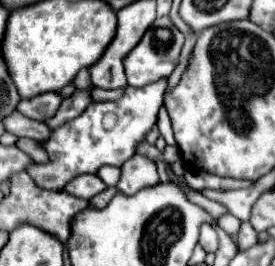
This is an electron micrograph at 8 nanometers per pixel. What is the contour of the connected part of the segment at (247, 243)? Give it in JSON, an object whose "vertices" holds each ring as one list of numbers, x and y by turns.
{"vertices":[[242,223,240,233,238,233,238,243,240,243,240,249,247,249,248,247,251,247,253,245,253,240,258,240,257,235,257,232,252,229,252,225,250,225,250,223]]}

